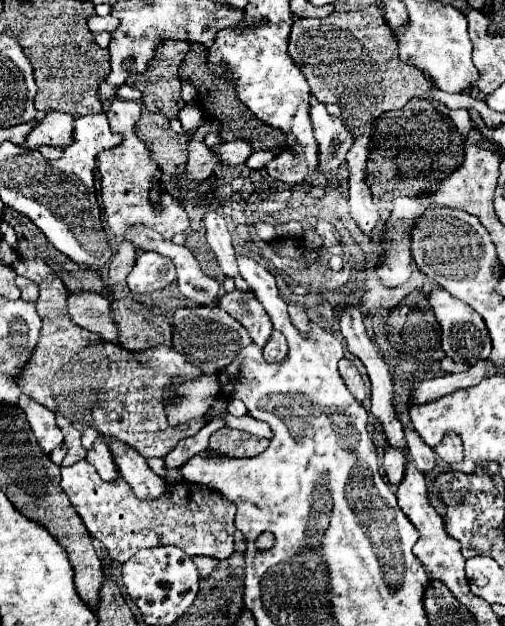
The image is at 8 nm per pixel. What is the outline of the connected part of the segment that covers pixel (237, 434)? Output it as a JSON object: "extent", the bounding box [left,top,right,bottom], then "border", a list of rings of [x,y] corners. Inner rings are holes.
{"extent":[209,427,269,459],"border":[[[223,427],[209,437],[209,449],[219,451],[221,455],[227,455],[227,457],[237,457],[237,459],[257,457],[267,449],[267,443],[269,439],[261,439],[251,433],[229,429],[229,427]]]}

